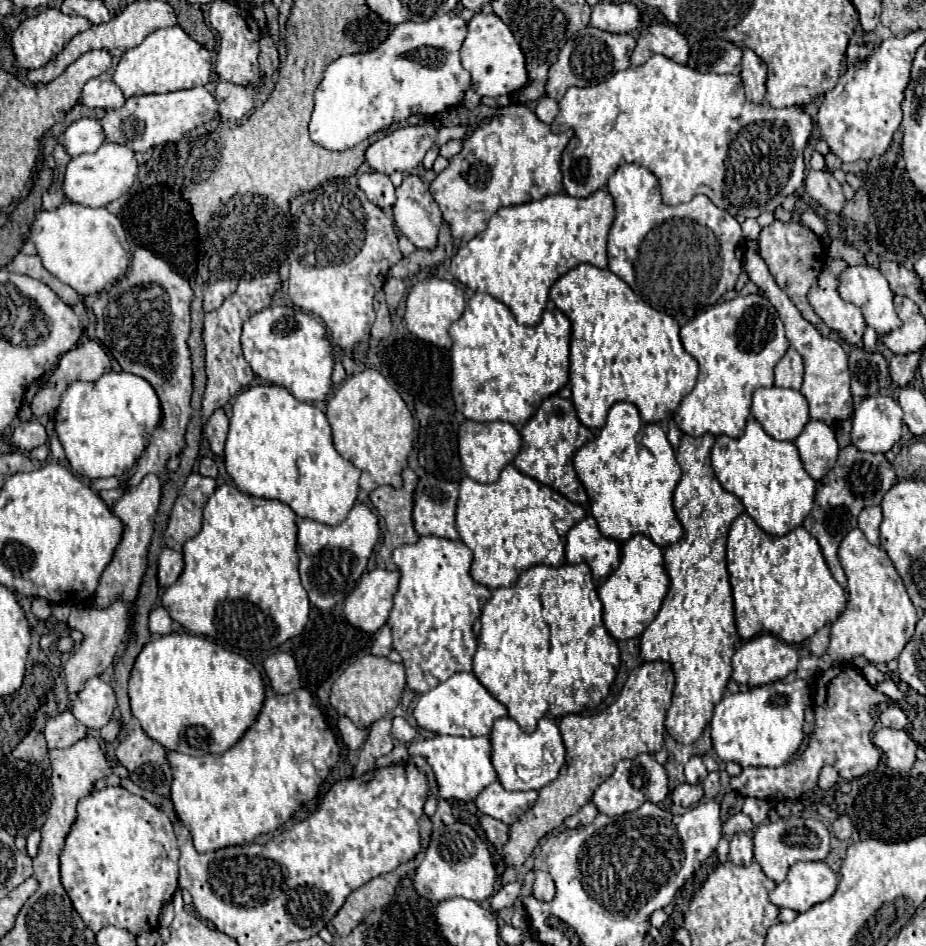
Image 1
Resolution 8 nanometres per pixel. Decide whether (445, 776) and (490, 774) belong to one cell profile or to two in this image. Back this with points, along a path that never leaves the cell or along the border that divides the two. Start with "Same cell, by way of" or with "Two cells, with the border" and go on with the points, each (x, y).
Same cell, by way of (456, 765), (464, 756)

